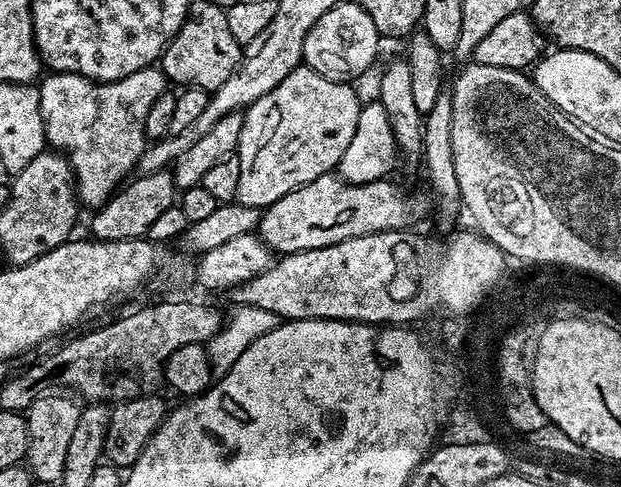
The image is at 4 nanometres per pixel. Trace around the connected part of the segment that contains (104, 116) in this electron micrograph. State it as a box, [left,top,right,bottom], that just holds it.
[37,65,167,209]

